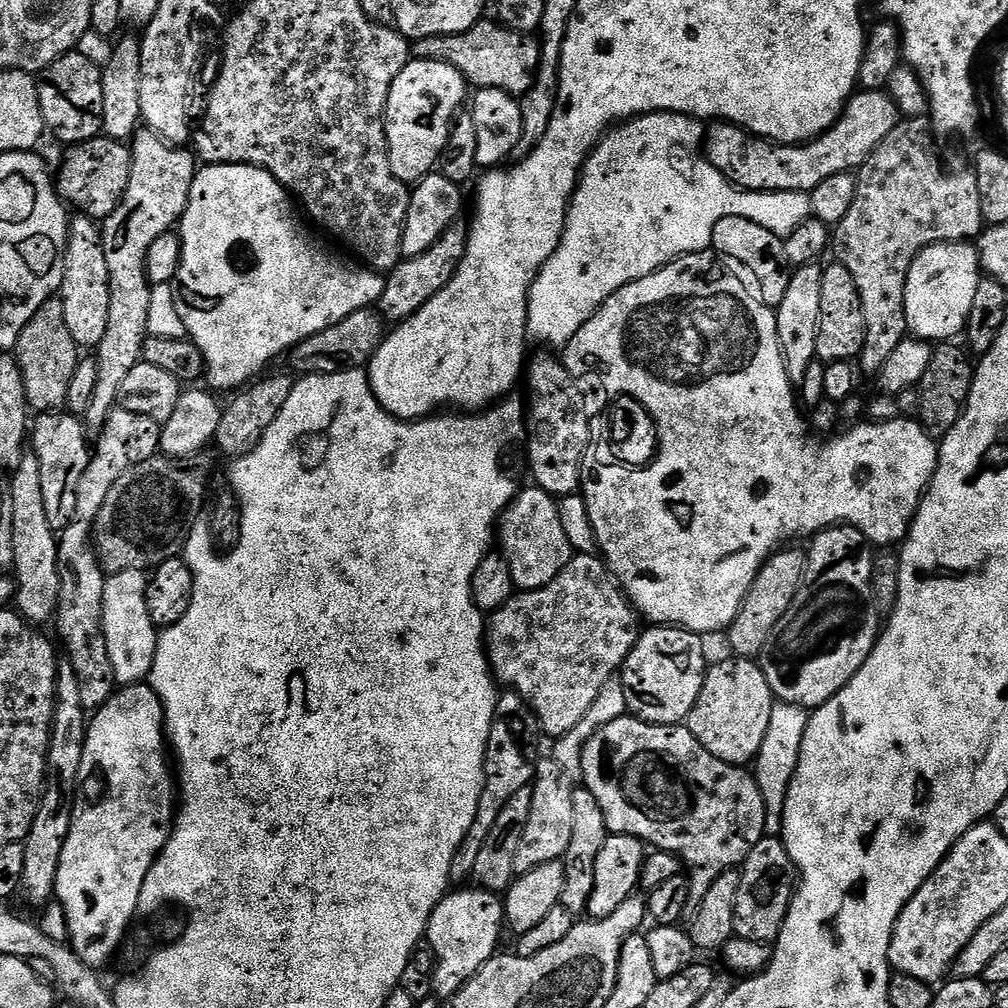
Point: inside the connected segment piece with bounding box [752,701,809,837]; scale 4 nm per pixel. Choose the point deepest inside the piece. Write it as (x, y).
(774, 767)

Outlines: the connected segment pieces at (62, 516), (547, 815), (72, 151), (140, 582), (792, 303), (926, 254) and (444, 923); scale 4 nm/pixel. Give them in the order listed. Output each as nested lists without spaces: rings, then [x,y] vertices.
[[[67,410],[37,415],[30,428],[30,448],[38,458],[38,470],[42,474],[46,519],[52,529],[63,530],[74,518],[74,506],[78,506],[78,482],[90,459],[90,436],[83,419]]]
[[[553,758],[541,759],[536,765],[536,778],[530,787],[530,822],[526,822],[526,831],[522,833],[518,855],[514,857],[517,873],[529,872],[546,862],[554,862],[564,857],[570,846],[570,834],[574,834],[574,784],[567,780],[562,766]]]
[[[101,134],[92,140],[71,145],[67,149],[64,161],[60,164],[60,173],[55,173],[54,187],[65,205],[71,206],[82,216],[103,222],[122,202],[126,186],[130,182],[132,150],[127,143],[109,140]]]
[[[122,570],[111,573],[104,581],[104,637],[106,638],[106,650],[110,658],[110,666],[114,666],[114,678],[117,685],[120,686],[147,681],[152,675],[158,627],[151,620],[150,611],[146,604],[149,577],[148,572]]]
[[[819,263],[807,264],[792,272],[790,286],[786,286],[786,298],[775,309],[776,329],[780,353],[786,366],[786,374],[793,385],[800,385],[806,378],[806,369],[817,363],[816,343],[818,342],[818,318],[822,314],[822,274],[824,268]]]
[[[971,243],[929,244],[914,258],[906,278],[906,322],[909,333],[917,340],[948,342],[968,327],[974,290],[982,279],[980,253]]]
[[[471,886],[461,892],[449,891],[430,914],[426,943],[436,951],[434,993],[441,1001],[458,994],[497,955],[500,935],[506,932],[504,901],[497,893]]]

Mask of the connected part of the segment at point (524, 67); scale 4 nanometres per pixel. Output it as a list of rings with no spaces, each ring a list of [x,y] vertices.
[[[482,18],[465,32],[415,41],[414,56],[418,60],[446,62],[454,66],[473,89],[493,88],[519,98],[532,89],[536,80],[536,68],[540,65],[540,42],[535,35],[515,32],[495,19]]]

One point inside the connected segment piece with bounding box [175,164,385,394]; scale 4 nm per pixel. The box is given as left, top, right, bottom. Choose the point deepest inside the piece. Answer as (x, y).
(258, 283)

